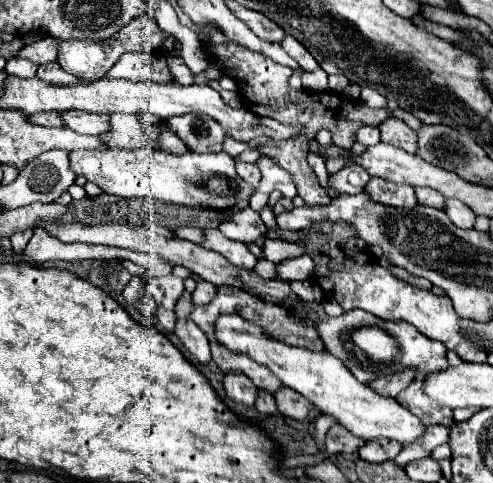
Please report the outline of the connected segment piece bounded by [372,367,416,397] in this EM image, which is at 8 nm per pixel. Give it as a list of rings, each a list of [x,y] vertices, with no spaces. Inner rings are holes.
[[[406,367],[406,369],[398,371],[396,375],[378,377],[376,381],[372,381],[372,389],[376,389],[376,393],[380,391],[386,397],[396,397],[400,391],[404,391],[412,383],[414,377],[416,377],[416,373],[410,367]]]

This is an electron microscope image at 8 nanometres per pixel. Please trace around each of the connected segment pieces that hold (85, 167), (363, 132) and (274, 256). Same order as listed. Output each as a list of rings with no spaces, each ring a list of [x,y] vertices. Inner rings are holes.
[[[98,149],[98,151],[72,151],[70,153],[70,169],[76,175],[86,177],[88,181],[96,183],[104,193],[120,195],[120,197],[152,197],[176,205],[188,205],[188,207],[208,207],[208,209],[232,209],[240,199],[250,199],[254,195],[254,187],[240,179],[234,173],[234,161],[226,153],[197,154],[191,151],[182,155],[174,155],[160,149],[136,149],[136,151],[124,151],[124,149]],[[210,179],[224,179],[228,181],[228,191],[216,191],[210,185]]]
[[[360,127],[356,133],[356,141],[362,145],[376,145],[380,143],[380,131],[378,127]]]
[[[266,239],[264,241],[264,257],[274,263],[282,263],[286,259],[294,259],[304,255],[304,247],[296,243],[288,243],[284,239]]]

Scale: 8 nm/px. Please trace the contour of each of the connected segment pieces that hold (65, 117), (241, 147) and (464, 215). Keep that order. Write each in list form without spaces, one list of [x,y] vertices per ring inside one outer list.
[[[70,109],[70,111],[62,111],[60,117],[66,127],[70,127],[82,135],[94,135],[94,133],[108,131],[108,117],[104,117],[100,113]]]
[[[226,137],[226,139],[224,139],[224,151],[226,151],[228,155],[232,155],[232,157],[240,155],[240,153],[246,151],[246,149],[248,149],[248,147],[246,147],[244,143],[240,143],[240,141],[232,139],[232,137]]]
[[[446,199],[444,211],[446,211],[446,215],[452,219],[452,223],[460,225],[462,229],[472,229],[476,215],[474,215],[472,209],[468,209],[468,205],[464,205],[462,201],[458,201],[458,199]]]

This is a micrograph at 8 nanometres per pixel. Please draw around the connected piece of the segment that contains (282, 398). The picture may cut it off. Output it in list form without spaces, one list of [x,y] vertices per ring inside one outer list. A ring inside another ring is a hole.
[[[284,387],[284,389],[282,389],[280,393],[276,393],[274,397],[276,397],[278,409],[280,409],[282,415],[292,417],[292,419],[296,419],[296,421],[308,421],[308,419],[310,419],[314,405],[312,405],[306,397],[300,397],[300,393]]]

